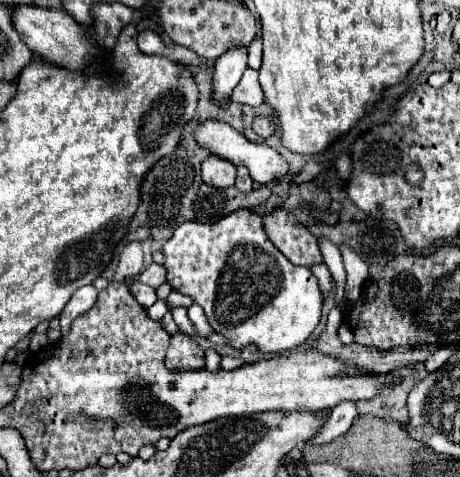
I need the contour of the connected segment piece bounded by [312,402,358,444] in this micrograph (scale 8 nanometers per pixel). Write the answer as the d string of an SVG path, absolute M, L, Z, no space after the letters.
M340 402L338 406L334 406L332 414L322 424L322 430L318 432L318 436L314 436L312 444L324 444L324 442L340 438L350 428L350 424L356 418L356 414L358 412L356 412L356 404L354 402Z

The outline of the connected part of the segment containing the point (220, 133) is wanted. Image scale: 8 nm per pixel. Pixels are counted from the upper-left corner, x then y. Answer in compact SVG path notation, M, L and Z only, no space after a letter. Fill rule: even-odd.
M202 122L196 130L196 140L202 146L208 146L208 150L216 156L224 156L230 162L244 164L250 170L252 180L256 180L258 184L268 184L270 180L280 180L282 176L286 176L286 158L280 156L274 148L266 146L266 144L254 144L250 142L246 136L242 136L238 130L234 130L232 126L228 126L226 122Z

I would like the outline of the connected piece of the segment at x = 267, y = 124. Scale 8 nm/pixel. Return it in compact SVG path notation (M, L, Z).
M256 118L254 120L254 124L252 124L252 128L256 130L256 134L260 134L262 138L268 138L268 136L272 136L272 132L276 130L276 124L272 122L272 118Z

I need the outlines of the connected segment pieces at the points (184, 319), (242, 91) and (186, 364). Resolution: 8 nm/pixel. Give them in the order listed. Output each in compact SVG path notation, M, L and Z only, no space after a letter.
M174 308L172 310L172 316L174 316L174 322L178 324L178 328L186 334L192 336L192 326L188 326L188 316L186 316L186 308Z
M246 68L242 80L238 82L232 100L238 104L248 104L248 106L260 106L264 102L262 90L258 84L258 72L252 68Z
M174 334L166 352L166 368L172 372L204 370L204 350L198 340L184 334Z

